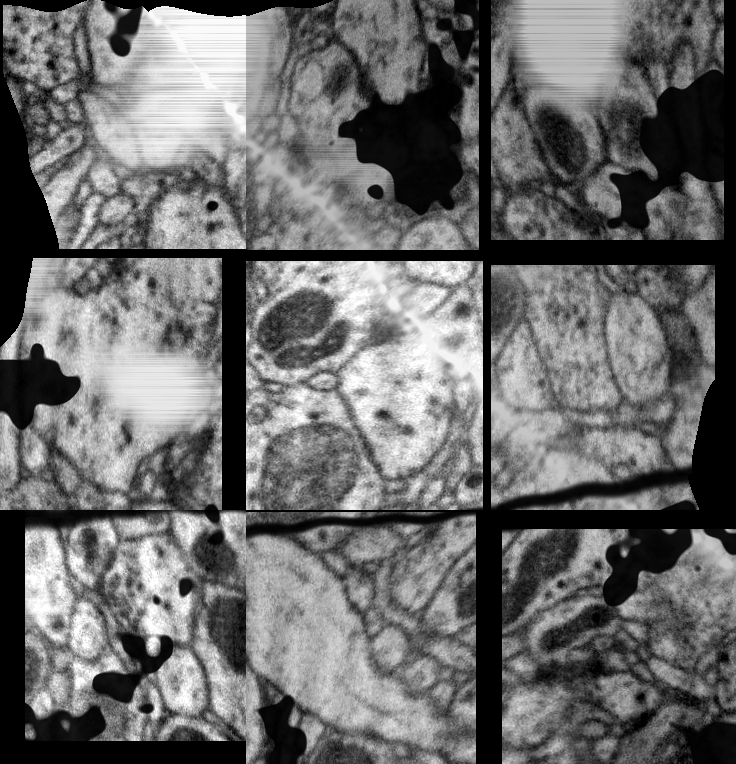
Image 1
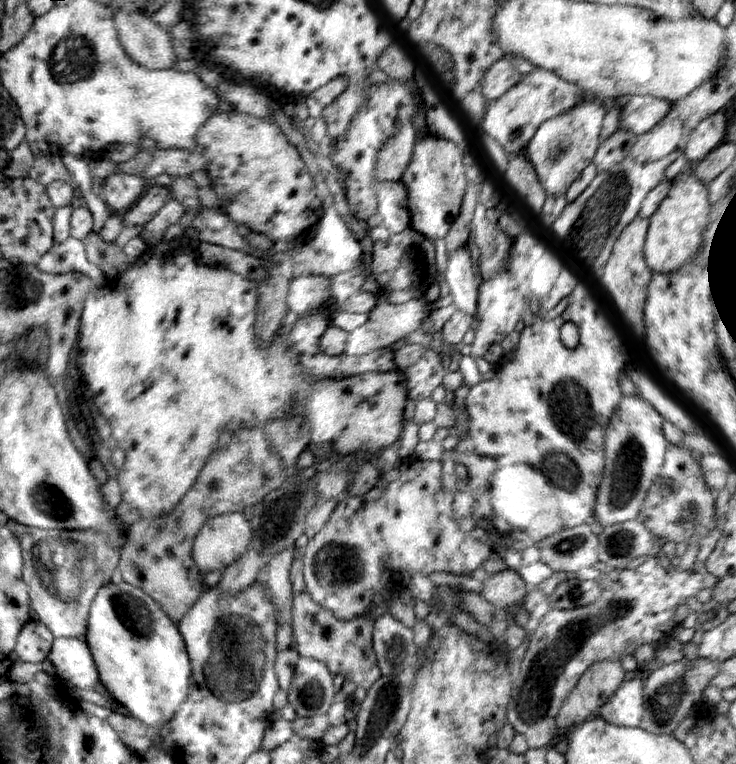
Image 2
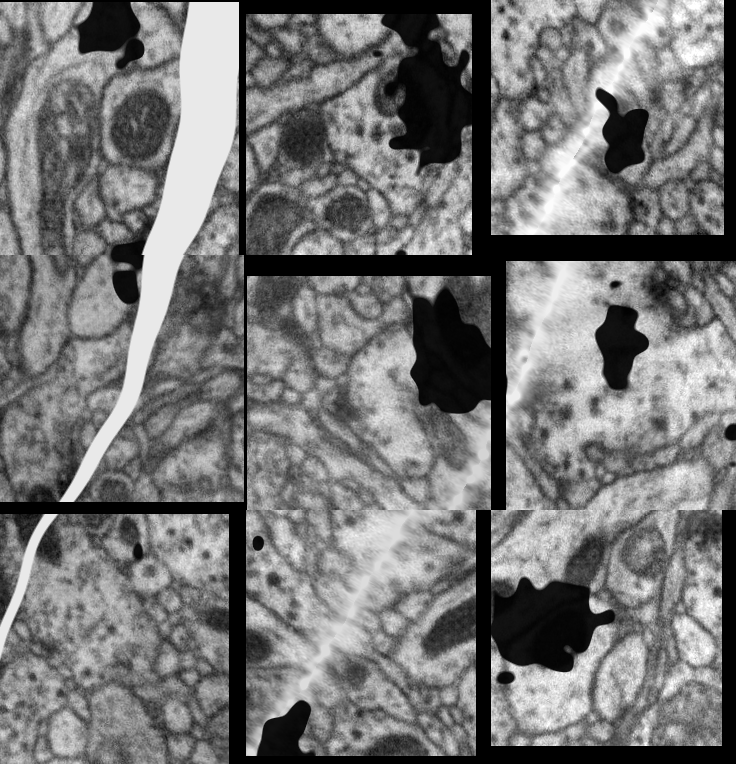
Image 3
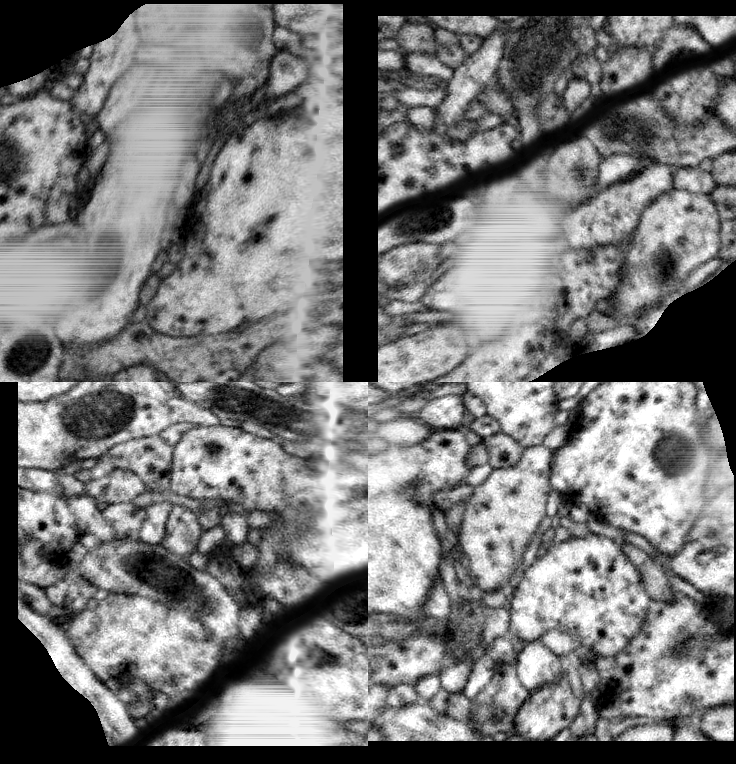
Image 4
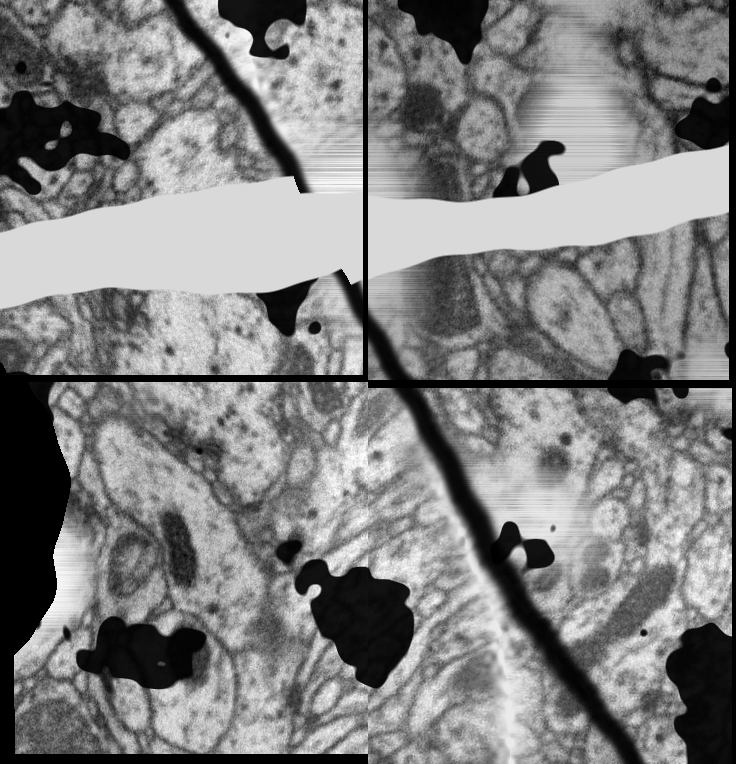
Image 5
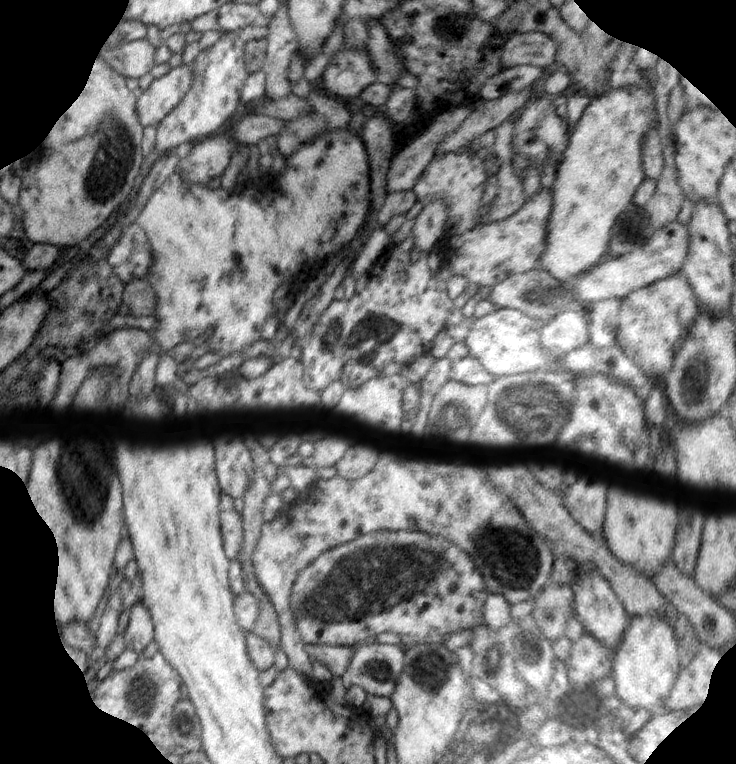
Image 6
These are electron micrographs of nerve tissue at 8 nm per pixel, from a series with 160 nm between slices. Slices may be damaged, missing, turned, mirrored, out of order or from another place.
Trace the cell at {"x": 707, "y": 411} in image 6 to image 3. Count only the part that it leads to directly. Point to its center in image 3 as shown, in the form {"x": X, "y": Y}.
{"x": 138, "y": 112}

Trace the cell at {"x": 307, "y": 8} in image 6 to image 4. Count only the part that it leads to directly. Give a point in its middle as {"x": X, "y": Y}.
{"x": 446, "y": 413}

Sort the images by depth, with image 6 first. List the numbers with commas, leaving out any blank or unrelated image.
6, 1, 3, 5, 4, 2

